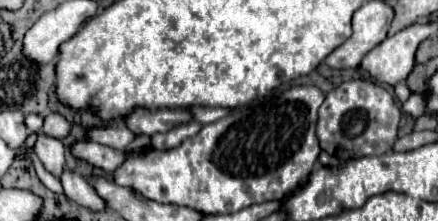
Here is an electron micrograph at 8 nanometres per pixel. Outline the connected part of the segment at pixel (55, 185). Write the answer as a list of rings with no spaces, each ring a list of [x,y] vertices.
[[[28,153],[28,155],[22,155],[24,159],[30,159],[32,163],[34,163],[34,169],[36,169],[36,173],[38,173],[38,177],[40,177],[40,181],[50,189],[50,191],[54,191],[54,193],[58,193],[58,195],[64,195],[64,189],[62,189],[62,183],[52,175],[52,173],[48,173],[44,167],[42,167],[42,163],[38,161],[38,157],[34,155],[34,153]]]

